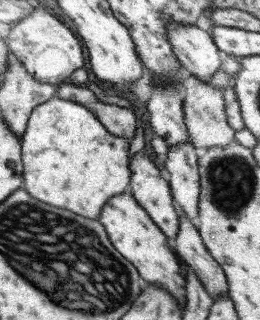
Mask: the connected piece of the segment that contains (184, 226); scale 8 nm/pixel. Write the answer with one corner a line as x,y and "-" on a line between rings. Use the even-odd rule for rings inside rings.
178,213
178,232
171,243
174,253
180,256
180,262
192,270
213,301
214,298
227,296
227,283
220,265
212,259
201,241
198,230
184,214

